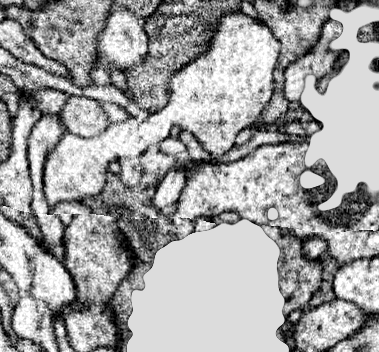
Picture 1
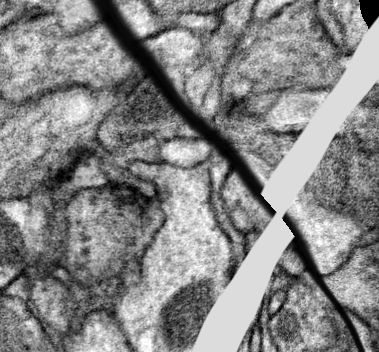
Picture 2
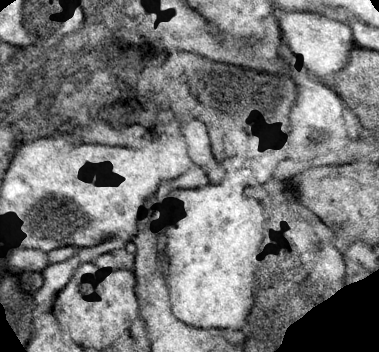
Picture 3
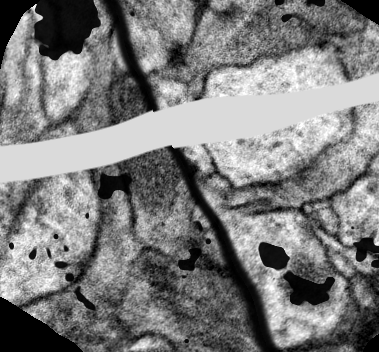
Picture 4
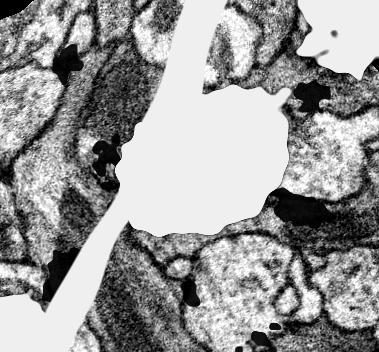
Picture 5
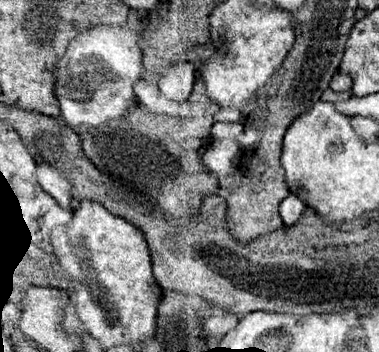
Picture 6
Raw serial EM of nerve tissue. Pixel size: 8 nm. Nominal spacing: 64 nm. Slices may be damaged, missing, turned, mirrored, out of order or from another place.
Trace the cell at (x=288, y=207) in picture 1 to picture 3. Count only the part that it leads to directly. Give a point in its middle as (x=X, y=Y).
(x=56, y=193)

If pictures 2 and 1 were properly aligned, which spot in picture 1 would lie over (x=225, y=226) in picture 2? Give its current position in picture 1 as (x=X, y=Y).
(x=245, y=150)

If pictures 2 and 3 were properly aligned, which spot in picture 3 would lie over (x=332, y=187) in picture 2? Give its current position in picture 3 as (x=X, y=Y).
(x=260, y=277)

